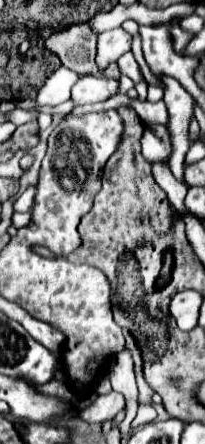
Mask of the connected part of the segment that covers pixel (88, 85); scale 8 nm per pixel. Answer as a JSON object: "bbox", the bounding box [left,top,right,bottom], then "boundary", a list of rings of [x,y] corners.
{"bbox":[72,77,118,107],"boundary":[[[84,77],[80,79],[74,87],[72,87],[72,103],[76,107],[80,105],[88,105],[88,103],[98,103],[98,101],[104,101],[112,95],[116,95],[116,89],[118,89],[118,81],[114,79],[100,79],[100,77]]]}

